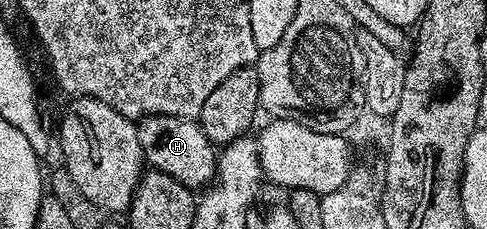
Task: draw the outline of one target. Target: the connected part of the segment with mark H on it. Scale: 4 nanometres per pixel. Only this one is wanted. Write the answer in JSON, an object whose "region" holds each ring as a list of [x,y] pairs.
{"region":[[[145,115],[139,120],[136,132],[149,168],[166,173],[174,177],[174,181],[193,189],[207,188],[215,180],[218,151],[199,122],[169,115]]]}

